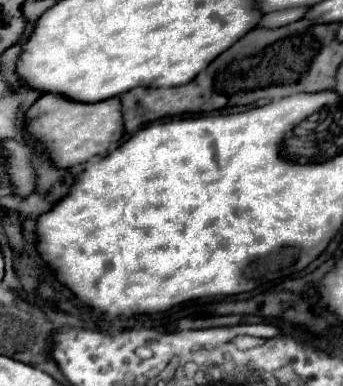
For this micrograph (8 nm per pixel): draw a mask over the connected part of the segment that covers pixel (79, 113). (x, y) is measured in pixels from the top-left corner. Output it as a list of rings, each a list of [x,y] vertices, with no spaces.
[[[44,93],[26,113],[28,129],[48,147],[50,159],[56,167],[72,167],[86,163],[94,155],[102,155],[124,137],[124,117],[120,97],[104,99],[98,103],[78,103],[58,93]]]

